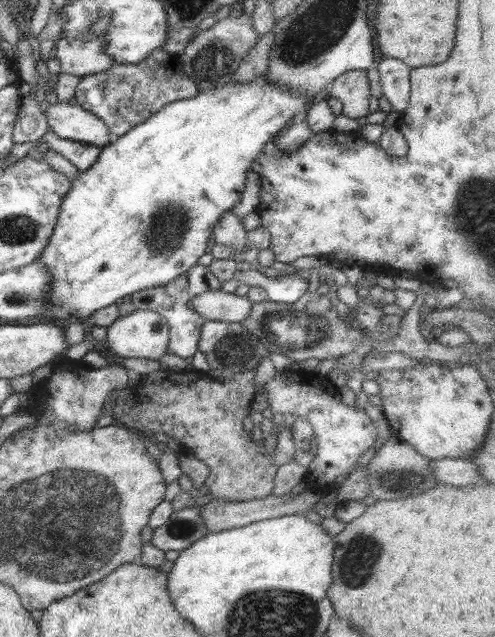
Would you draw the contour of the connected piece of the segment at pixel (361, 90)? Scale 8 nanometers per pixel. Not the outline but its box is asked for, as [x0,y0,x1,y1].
[327,70,369,121]

